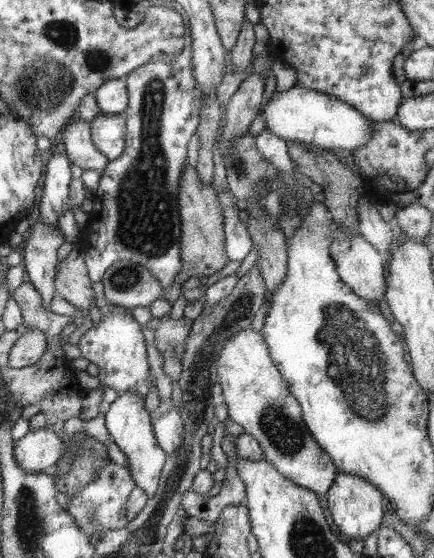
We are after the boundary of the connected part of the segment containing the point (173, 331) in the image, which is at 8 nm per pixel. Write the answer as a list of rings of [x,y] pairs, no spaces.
[[[168,319],[159,323],[155,330],[155,344],[163,355],[163,370],[169,378],[179,380],[183,370],[181,357],[185,350],[185,339],[191,332],[193,320]]]

